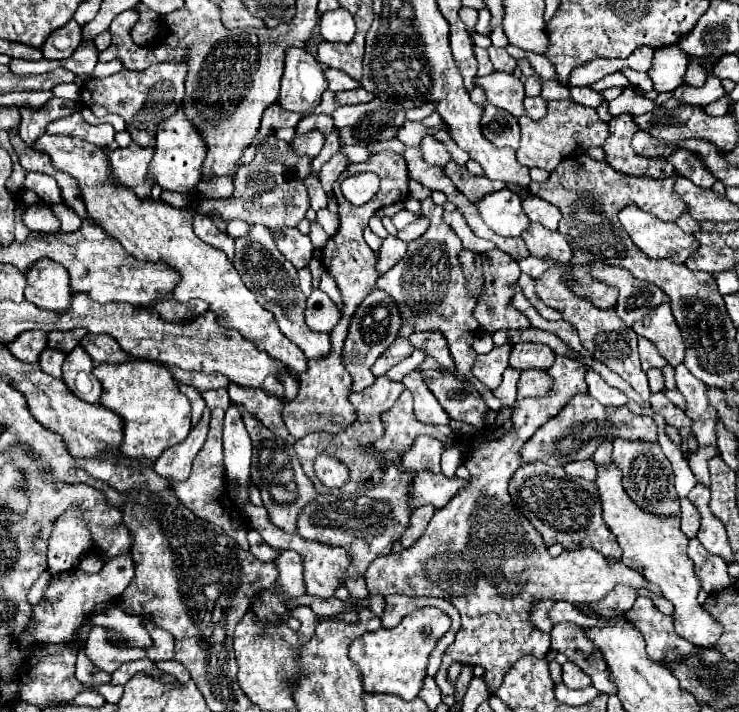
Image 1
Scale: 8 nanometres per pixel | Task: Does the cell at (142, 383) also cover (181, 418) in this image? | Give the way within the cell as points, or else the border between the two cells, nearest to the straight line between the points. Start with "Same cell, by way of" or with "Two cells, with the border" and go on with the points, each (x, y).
Same cell, by way of (159, 404)

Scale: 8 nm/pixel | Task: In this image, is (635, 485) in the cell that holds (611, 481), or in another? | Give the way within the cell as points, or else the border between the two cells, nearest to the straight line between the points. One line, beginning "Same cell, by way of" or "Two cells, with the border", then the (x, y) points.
Two cells, with the border (612, 461), (621, 469), (622, 483), (627, 494), (642, 509), (658, 513), (661, 516), (675, 515), (680, 517)

